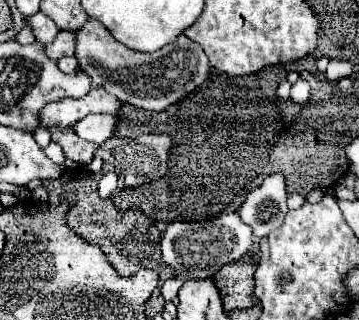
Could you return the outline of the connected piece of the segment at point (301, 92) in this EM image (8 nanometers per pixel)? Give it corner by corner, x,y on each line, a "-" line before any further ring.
299,78
299,80
293,84
293,88
291,88
291,100
293,100
295,104
305,104
305,102
309,100
309,84
307,84
303,78

